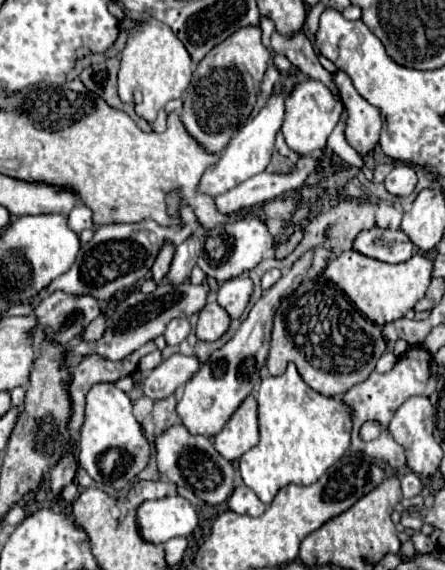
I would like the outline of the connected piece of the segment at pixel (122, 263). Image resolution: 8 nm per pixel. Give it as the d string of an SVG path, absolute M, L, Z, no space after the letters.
M183 205L179 211L179 223L175 227L161 227L145 219L143 223L109 223L95 229L95 235L89 243L83 243L73 267L55 279L47 289L49 291L65 291L65 293L89 293L99 301L109 301L113 293L121 289L129 289L139 279L143 279L163 245L163 241L171 241L175 245L183 243L189 235L193 235L201 227L199 219L195 219L195 211Z

